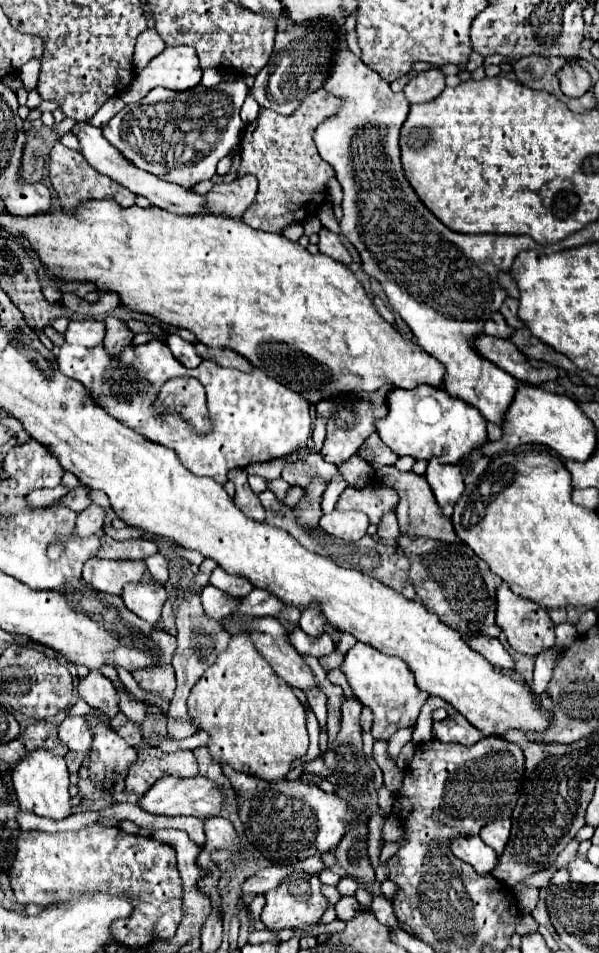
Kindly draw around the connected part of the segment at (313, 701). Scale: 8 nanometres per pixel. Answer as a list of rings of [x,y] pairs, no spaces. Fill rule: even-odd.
[[[308,691],[306,699],[308,699],[308,705],[312,707],[312,711],[316,713],[318,723],[326,725],[326,703],[328,703],[328,697],[322,691]]]

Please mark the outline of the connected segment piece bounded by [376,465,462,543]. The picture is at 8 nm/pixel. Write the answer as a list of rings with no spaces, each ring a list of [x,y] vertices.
[[[390,465],[382,467],[376,471],[376,477],[386,483],[388,487],[396,489],[398,491],[398,497],[400,497],[400,503],[396,507],[396,517],[398,517],[398,523],[400,523],[400,529],[402,529],[402,535],[414,535],[414,537],[428,537],[428,539],[440,539],[440,541],[456,541],[456,543],[462,543],[458,539],[458,535],[454,535],[454,527],[452,527],[452,521],[450,517],[446,515],[440,515],[440,507],[432,495],[432,489],[428,487],[426,479],[422,475],[416,475],[412,471],[408,473],[402,473]]]

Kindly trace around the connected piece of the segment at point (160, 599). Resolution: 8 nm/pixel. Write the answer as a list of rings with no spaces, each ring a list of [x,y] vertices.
[[[128,583],[124,587],[122,599],[126,607],[136,613],[140,619],[148,623],[156,623],[160,619],[160,611],[168,599],[168,593],[162,583]]]

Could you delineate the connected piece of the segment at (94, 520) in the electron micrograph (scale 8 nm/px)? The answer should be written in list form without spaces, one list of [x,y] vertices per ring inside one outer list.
[[[90,505],[88,509],[84,509],[82,513],[78,513],[78,519],[76,519],[76,537],[88,537],[88,535],[94,535],[102,529],[102,523],[104,523],[104,517],[116,517],[114,511],[104,511],[102,507],[98,505]]]

